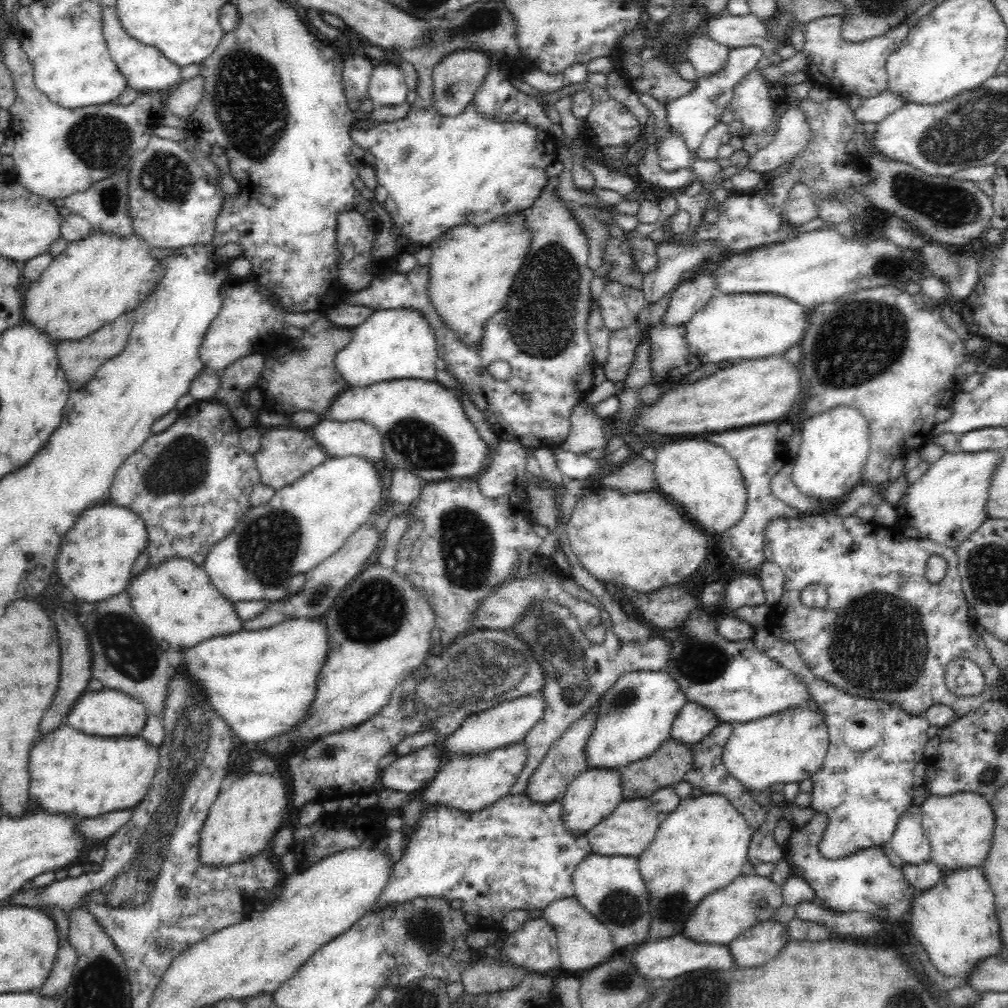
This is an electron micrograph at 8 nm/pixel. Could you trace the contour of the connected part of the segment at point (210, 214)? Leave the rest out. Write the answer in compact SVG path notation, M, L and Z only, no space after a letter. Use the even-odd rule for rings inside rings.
M152 136L147 148L136 152L130 160L128 170L128 198L129 214L132 220L132 228L136 235L142 237L151 248L179 249L196 244L208 244L214 236L214 226L223 208L223 200L226 198L222 189L218 188L216 194L210 198L202 198L202 194L196 190L194 184L204 178L209 178L207 173L194 161L186 149L178 142Z

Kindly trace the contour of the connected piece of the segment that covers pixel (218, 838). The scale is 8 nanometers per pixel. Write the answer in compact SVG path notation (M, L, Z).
M248 772L231 777L212 803L202 826L198 855L204 865L225 867L268 850L288 812L289 783L278 774Z

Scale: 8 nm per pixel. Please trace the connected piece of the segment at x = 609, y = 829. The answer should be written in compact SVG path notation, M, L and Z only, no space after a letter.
M650 797L635 799L623 799L618 806L610 813L610 816L603 818L595 824L585 836L590 843L592 853L600 853L604 856L640 856L654 840L662 815L656 812L652 806Z

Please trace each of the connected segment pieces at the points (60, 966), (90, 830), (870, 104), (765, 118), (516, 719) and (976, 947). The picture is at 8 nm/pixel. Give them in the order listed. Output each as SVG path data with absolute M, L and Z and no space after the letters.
M60 936L56 960L54 960L50 978L48 978L46 984L42 986L41 995L54 998L54 996L64 994L72 980L76 963L77 954L74 947L70 944L68 938Z
M134 807L107 812L94 818L81 819L77 822L76 829L87 841L104 840L116 834L124 824L128 824L132 810Z
M890 90L882 92L870 99L865 99L860 106L853 111L855 123L862 122L880 124L886 116L890 116L892 112L896 112L905 106L905 100L900 94L895 94Z
M759 70L751 71L734 88L733 96L729 105L730 111L736 120L742 123L740 137L744 143L742 150L750 156L758 150L765 148L774 141L776 135L775 111L778 99L772 100L770 97L769 82L765 80Z
M539 691L530 696L506 700L488 710L467 716L464 722L441 742L444 756L448 758L452 755L477 755L522 740L534 724L542 718L544 703L545 697Z
M979 867L947 870L934 886L917 892L911 905L909 915L913 934L925 948L931 963L944 974L949 986L968 985L969 974L975 969L977 962L1004 951L999 934L999 920L995 915L994 893Z

